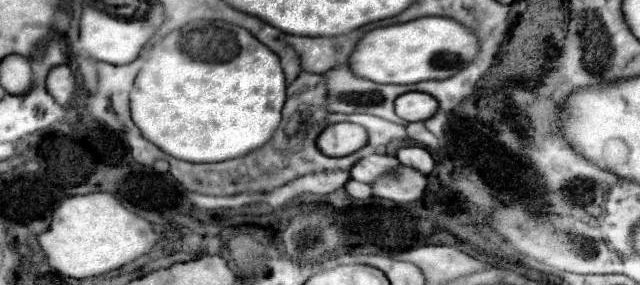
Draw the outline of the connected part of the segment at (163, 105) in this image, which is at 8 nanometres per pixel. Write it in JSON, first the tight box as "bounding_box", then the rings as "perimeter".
{"bounding_box":[130,20,286,162],"perimeter":[[[218,20],[190,22],[154,44],[130,94],[132,120],[144,138],[186,162],[224,162],[262,148],[280,126],[284,102],[286,78],[278,56],[248,30]]]}

